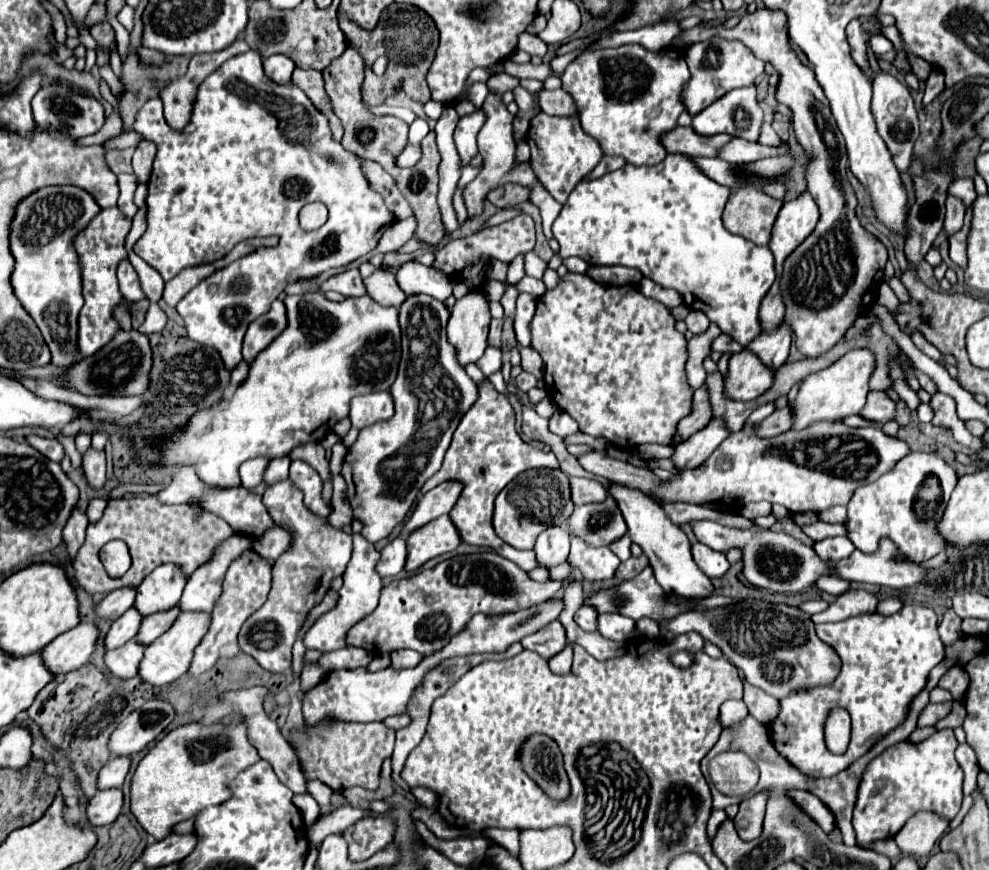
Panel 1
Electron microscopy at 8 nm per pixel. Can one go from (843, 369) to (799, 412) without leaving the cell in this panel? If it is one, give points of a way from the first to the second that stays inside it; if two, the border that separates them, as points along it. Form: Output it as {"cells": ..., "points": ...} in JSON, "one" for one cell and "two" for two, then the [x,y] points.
{"cells":"one","points":[[819,392]]}

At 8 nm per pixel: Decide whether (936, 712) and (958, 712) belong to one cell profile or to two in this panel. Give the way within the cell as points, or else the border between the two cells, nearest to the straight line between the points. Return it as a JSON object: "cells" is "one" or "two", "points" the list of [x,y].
{"cells":"two","points":[[935,727],[935,725],[940,720],[942,720],[942,718],[946,718],[946,716],[950,714],[953,708],[953,701]]}

